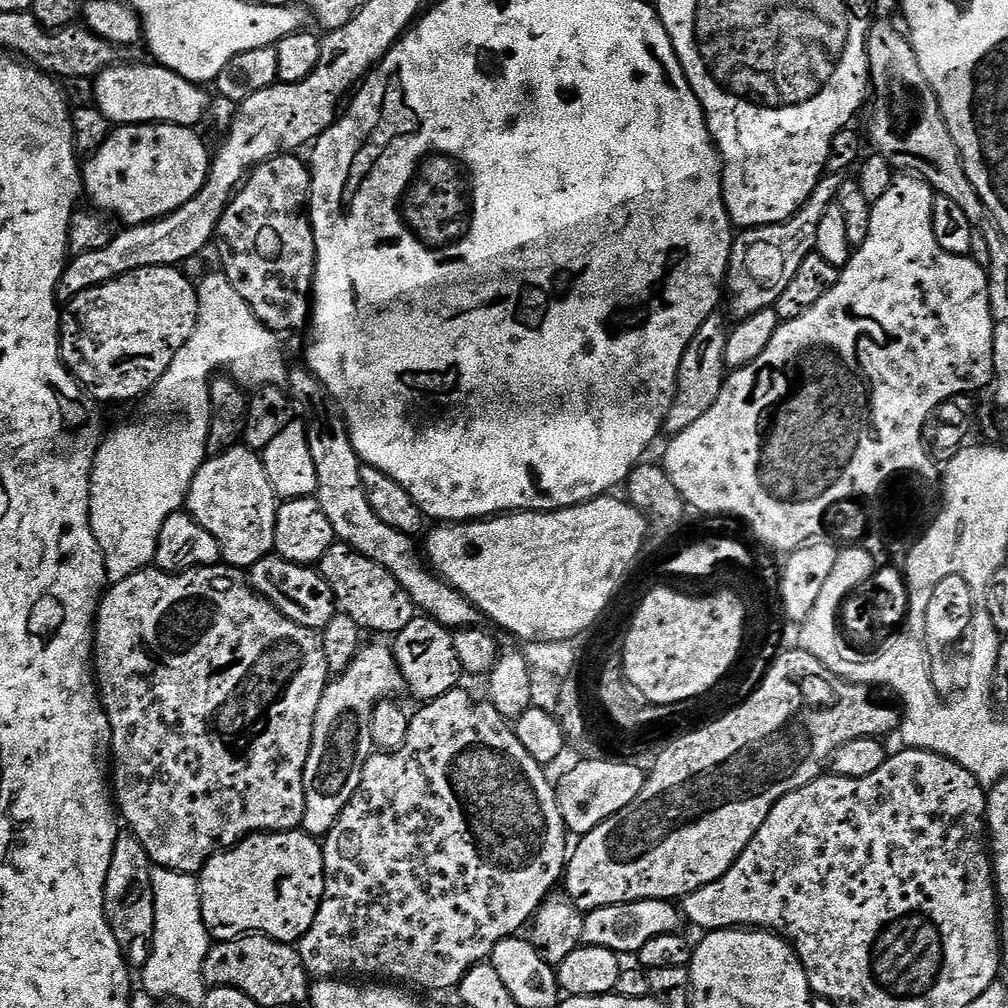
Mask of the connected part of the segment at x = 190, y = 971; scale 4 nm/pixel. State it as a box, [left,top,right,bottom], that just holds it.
[144,868,210,1006]

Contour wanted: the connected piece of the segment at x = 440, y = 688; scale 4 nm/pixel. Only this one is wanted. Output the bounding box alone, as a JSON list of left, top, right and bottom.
[394,614,462,702]

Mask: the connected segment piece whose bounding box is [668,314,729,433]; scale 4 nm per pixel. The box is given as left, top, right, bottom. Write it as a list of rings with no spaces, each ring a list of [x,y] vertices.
[[[720,314],[706,318],[706,322],[694,334],[690,346],[686,346],[686,354],[682,354],[682,362],[676,375],[676,397],[672,399],[672,409],[668,411],[668,420],[673,433],[686,430],[714,406],[718,394],[726,379],[726,342],[729,329],[724,328],[724,320]]]

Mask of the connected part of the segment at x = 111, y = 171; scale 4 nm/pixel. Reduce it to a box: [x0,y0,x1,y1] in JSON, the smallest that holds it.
[83,124,210,226]

